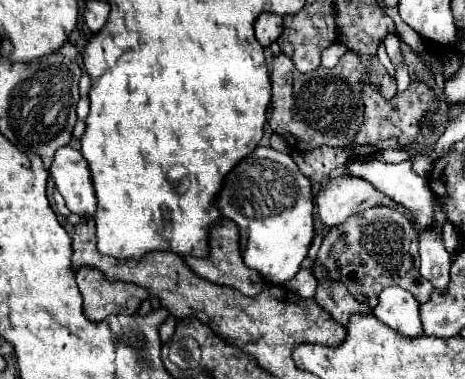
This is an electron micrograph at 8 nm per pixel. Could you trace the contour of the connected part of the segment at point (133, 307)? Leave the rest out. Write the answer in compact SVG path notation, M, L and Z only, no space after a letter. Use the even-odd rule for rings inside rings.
M80 268L76 274L76 284L84 298L84 316L94 322L104 320L110 314L132 316L150 296L148 290L140 286L108 282L102 272L94 268Z

